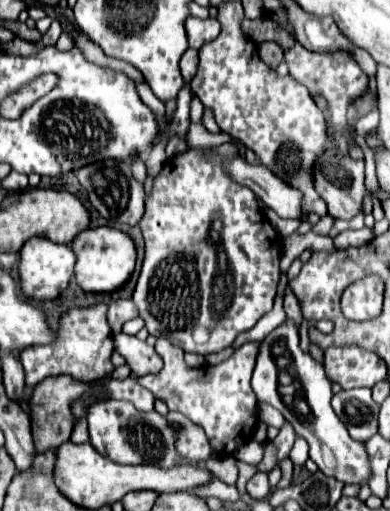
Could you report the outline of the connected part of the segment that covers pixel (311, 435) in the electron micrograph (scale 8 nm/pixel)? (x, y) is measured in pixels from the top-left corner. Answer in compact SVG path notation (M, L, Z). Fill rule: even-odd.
M288 318L260 342L252 376L252 390L258 402L270 404L280 410L282 416L294 426L296 434L310 444L310 458L326 476L336 478L344 484L370 482L374 472L370 468L370 456L366 452L366 446L364 442L350 438L346 426L334 414L330 406L330 380L324 374L324 366L300 348L298 326L294 324L294 320Z

